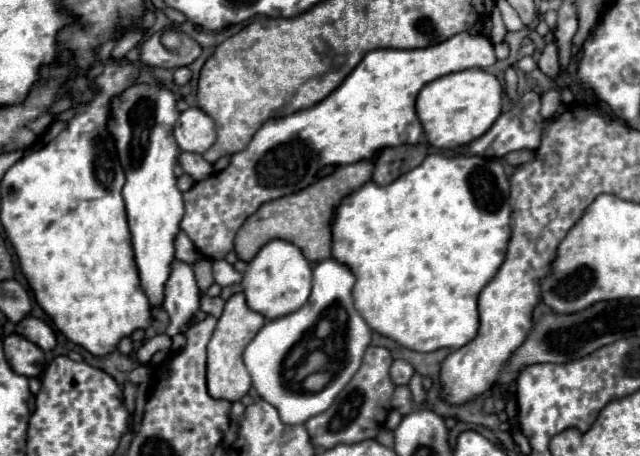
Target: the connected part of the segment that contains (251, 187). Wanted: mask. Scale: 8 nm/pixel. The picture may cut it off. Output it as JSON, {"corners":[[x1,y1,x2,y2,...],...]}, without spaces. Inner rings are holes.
{"corners":[[460,32,458,36,452,36,452,38,448,38,448,40,440,42,440,44,434,44,434,46,430,46,430,48,414,48,414,50,372,50,372,52,368,52,368,54,362,58,362,62,350,72,350,76,348,76,348,78,346,78,330,96,326,96,322,102,318,102,316,106,312,106,312,108,308,108,308,110,294,112,294,114,290,114,290,116,286,116,286,118,280,118,280,120,268,120,268,122,254,134,254,138,250,140,250,144,248,144,246,150,242,150,242,152,230,156,230,164,228,164,222,172,212,174,212,178,208,178,208,180,196,182,188,192,184,192,186,214,184,214,184,218,182,218,182,230,188,234,188,238,192,240,192,244,198,248,198,252,200,252,204,258,208,258,208,260,220,260,220,258,224,258,224,256,234,248,234,236,236,236,238,228,244,224,244,220,246,220,250,214,254,214,264,202,270,202,270,200,274,200,274,198,288,196,288,194,292,194,292,192,298,192,298,190,302,190,302,188,306,188,306,186,310,186,310,184,312,184,312,170,318,170,318,168,324,168,324,166,330,166,330,164,338,166,338,164,352,164,352,162,360,162,360,160,374,160,382,148,388,148,388,146,402,146,402,144,416,144,416,142,422,138,422,132,424,132,424,130,422,130,422,124,420,124,420,120,418,120,418,116,416,116,416,96,418,96,418,92,422,90,422,86,426,86,428,82,432,82,432,80,436,80,436,78,440,78,440,76,446,76,446,74,452,74,452,72,460,72,460,70,468,70,468,68,488,68,488,66,492,66,494,62,496,62,496,54,494,54,494,46,492,46,492,42,488,40,488,36,484,36,484,34,470,34,470,32]]}

